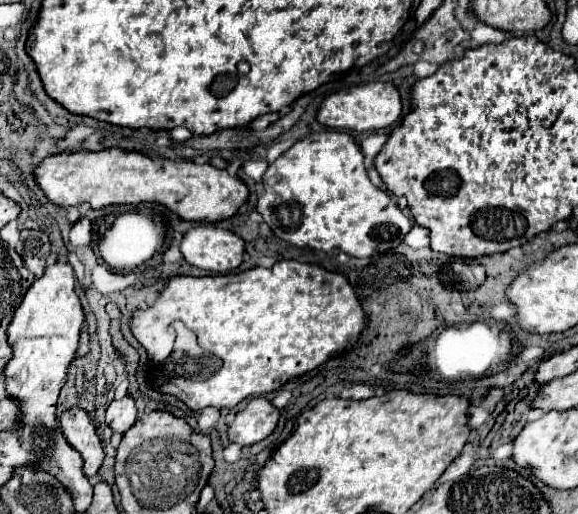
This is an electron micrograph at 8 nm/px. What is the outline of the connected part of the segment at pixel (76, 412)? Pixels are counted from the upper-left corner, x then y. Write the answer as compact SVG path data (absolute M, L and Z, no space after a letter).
M73 406L65 410L59 420L61 428L65 430L65 436L69 438L69 444L83 456L85 476L95 476L99 466L103 464L103 448L89 414L83 408Z

